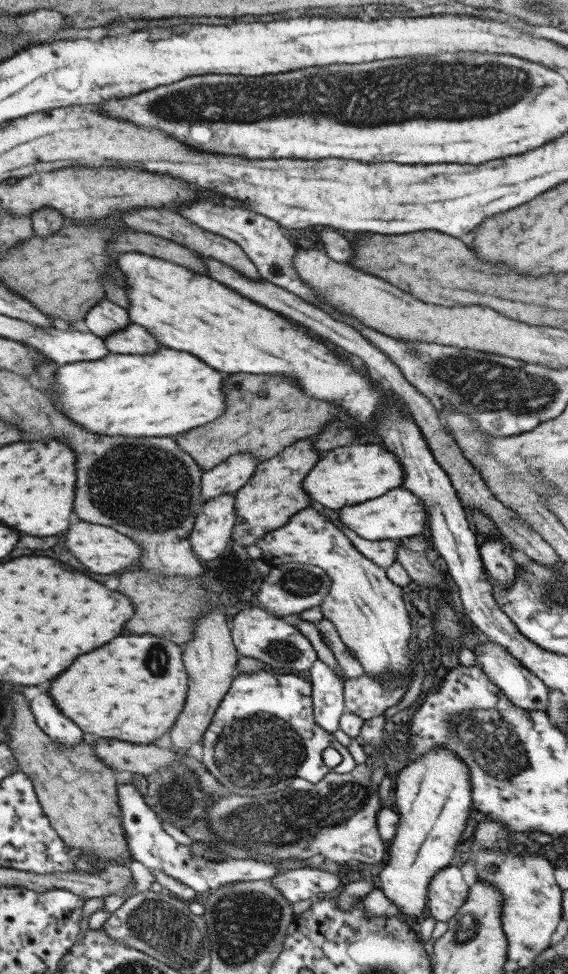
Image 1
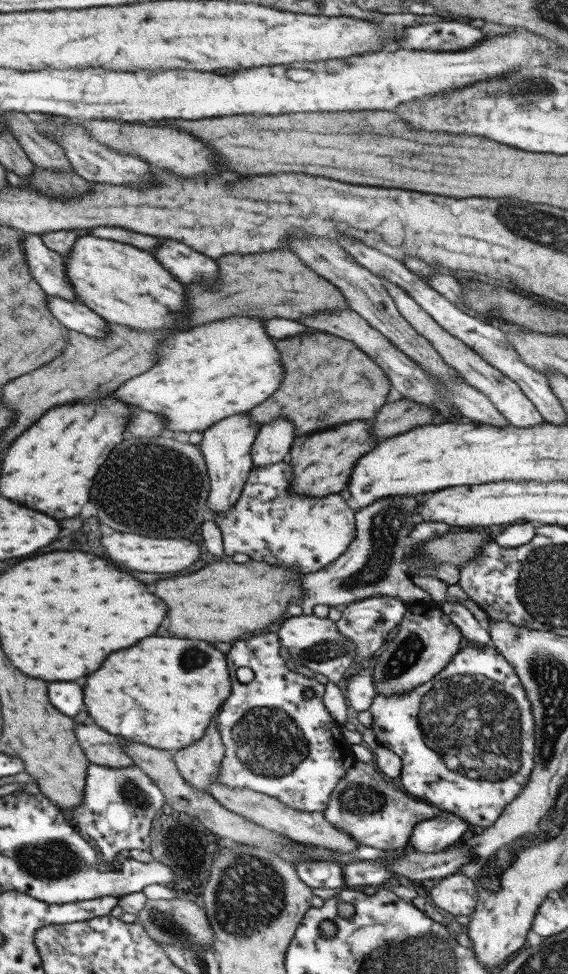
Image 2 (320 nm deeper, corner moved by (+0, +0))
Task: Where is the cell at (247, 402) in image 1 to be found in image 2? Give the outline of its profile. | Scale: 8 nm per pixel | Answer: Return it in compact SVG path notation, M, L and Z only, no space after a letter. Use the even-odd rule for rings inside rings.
M313 331L274 341L284 368L282 383L261 404L243 412L259 426L281 415L294 426L294 436L333 428L352 420L369 421L393 393L385 373L351 341Z

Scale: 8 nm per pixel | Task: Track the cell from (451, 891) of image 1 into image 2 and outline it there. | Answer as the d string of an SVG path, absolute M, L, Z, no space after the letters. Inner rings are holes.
M459 872L436 880L429 896L433 906L447 916L468 916L478 898L473 881Z

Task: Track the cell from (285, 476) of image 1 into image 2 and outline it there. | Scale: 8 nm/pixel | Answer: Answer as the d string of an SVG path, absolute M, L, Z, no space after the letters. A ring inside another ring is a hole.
M352 420L333 428L295 436L287 456L292 466L292 483L287 492L313 498L338 494L347 487L354 464L375 448L379 440L372 435L371 420Z

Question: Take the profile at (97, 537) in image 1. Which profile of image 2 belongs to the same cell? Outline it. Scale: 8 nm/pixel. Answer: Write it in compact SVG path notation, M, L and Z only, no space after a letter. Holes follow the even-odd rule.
M113 532L107 538L101 538L101 546L107 552L109 560L115 560L115 564L135 568L139 572L155 572L155 574L167 574L167 572L181 572L187 566L191 566L199 558L199 545L191 538L145 538L135 534L121 534Z

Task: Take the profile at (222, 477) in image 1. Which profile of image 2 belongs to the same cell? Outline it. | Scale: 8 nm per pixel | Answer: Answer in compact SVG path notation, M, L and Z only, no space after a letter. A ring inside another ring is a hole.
M281 415L262 424L250 446L252 469L286 460L294 437L293 423Z

